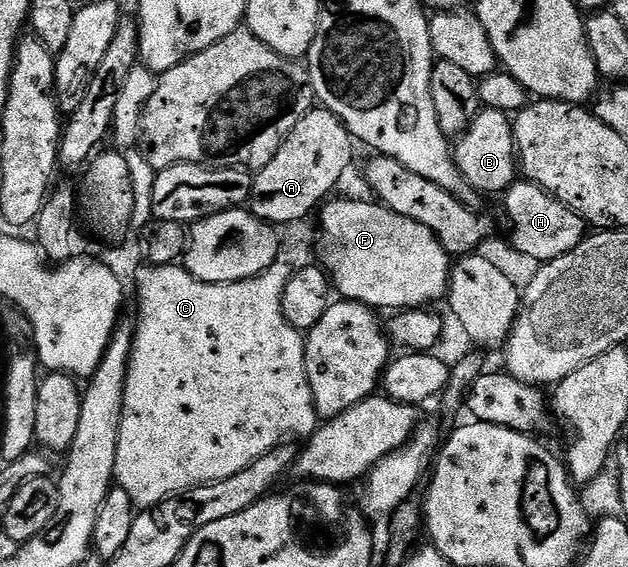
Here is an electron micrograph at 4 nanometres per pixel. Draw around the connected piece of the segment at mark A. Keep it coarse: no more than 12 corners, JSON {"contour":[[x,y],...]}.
{"contour":[[310,108],[253,176],[253,215],[312,217],[352,166],[353,135]]}

